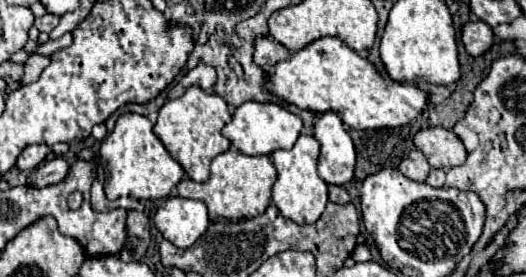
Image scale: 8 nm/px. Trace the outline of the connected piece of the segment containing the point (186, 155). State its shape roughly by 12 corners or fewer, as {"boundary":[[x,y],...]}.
{"boundary":[[189,87],[153,131],[187,177],[209,179],[231,147],[219,95]]}

